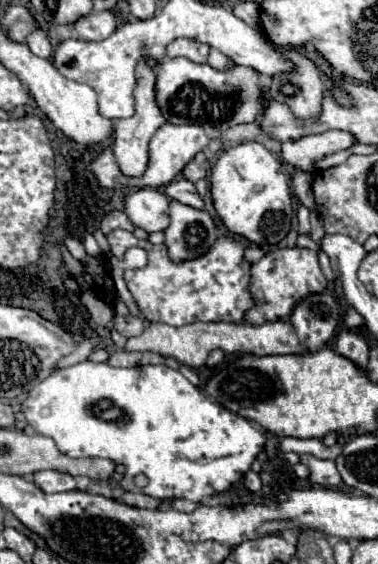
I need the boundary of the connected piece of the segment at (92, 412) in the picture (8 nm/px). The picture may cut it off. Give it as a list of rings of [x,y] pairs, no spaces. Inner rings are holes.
[[[89,360],[79,362],[75,366],[55,370],[51,376],[39,382],[21,404],[21,412],[35,432],[53,438],[63,454],[71,458],[109,458],[117,464],[123,464],[125,474],[119,486],[129,492],[143,492],[161,500],[185,498],[199,502],[205,496],[215,496],[227,490],[245,476],[253,458],[265,446],[263,432],[251,420],[213,404],[179,370],[169,366],[113,368],[109,364],[95,364]],[[137,474],[145,474],[149,478],[145,488],[135,486],[133,478]]]

